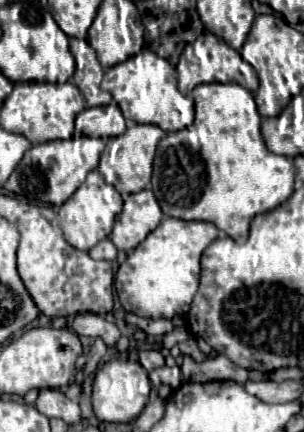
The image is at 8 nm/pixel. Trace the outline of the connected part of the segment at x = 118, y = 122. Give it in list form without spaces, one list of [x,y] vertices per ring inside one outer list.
[[[116,102],[98,108],[86,108],[75,119],[74,135],[98,138],[120,136],[126,130],[126,120]]]

